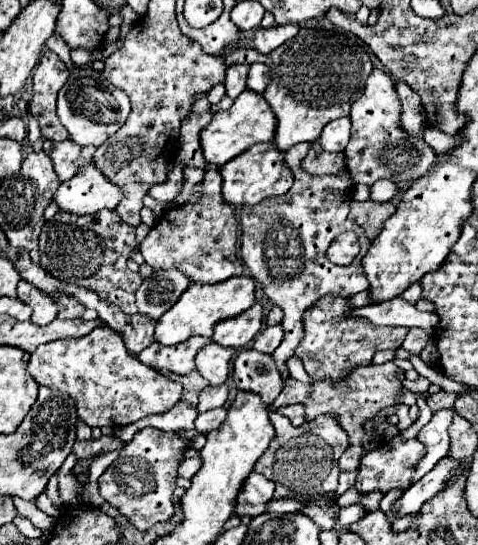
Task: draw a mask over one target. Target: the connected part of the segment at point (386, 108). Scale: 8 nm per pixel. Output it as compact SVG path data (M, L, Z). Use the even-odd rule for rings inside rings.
M373 69L367 79L363 95L351 105L351 139L345 147L347 169L357 177L357 183L373 185L377 179L389 179L393 183L409 185L421 177L435 161L435 151L425 141L409 141L399 127L397 91L391 77L383 69ZM417 145L417 149L415 149ZM413 147L413 153L411 153Z

